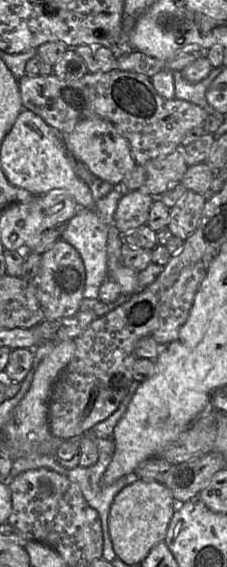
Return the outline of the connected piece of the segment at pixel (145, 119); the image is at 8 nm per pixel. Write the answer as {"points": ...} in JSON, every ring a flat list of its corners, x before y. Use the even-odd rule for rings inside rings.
{"points":[[117,69,109,72,88,72,82,78,70,81,61,80,53,74,36,77,24,75,18,80,18,86,24,109,41,117,61,135,72,132,84,119,103,119,110,122,128,140,137,165,164,158,181,147,181,142,188,131,202,126,210,115,208,111,191,102,163,98,153,87,151,79,145,75]]}

